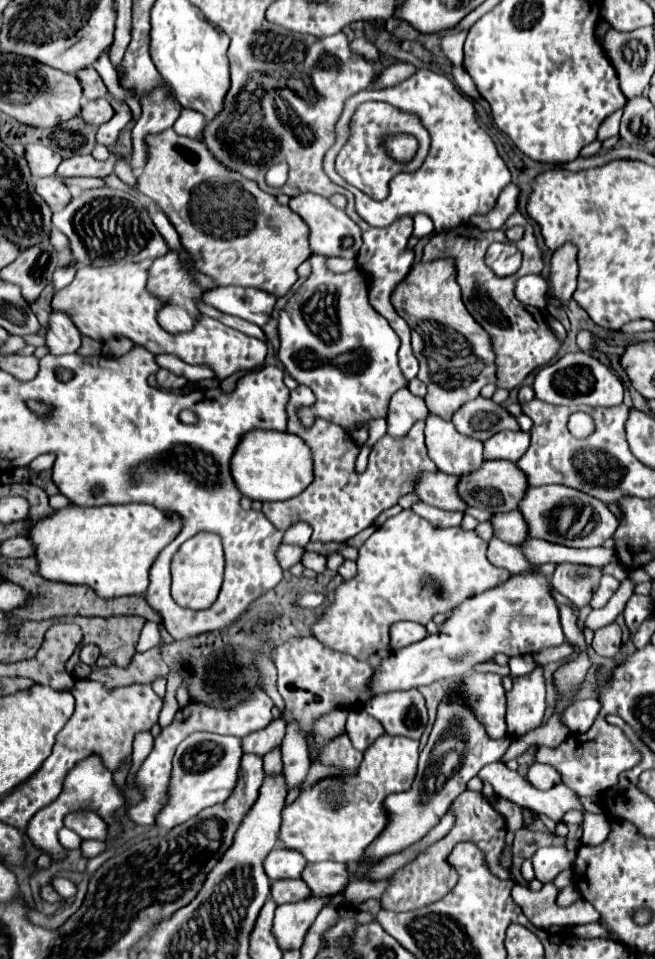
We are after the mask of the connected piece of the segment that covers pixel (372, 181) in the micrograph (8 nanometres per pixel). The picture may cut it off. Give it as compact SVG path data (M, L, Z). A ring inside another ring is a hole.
M362 103L354 117L352 117L352 137L350 141L346 143L346 147L340 151L338 159L336 159L336 171L354 187L358 187L360 191L364 191L366 195L370 195L372 199L386 199L390 189L388 189L388 183L390 179L404 170L405 172L418 171L428 155L428 149L430 149L430 135L426 130L426 127L420 123L418 115L412 115L412 113L404 113L388 103ZM390 133L410 133L418 139L419 147L416 153L416 157L402 165L402 163L396 163L394 159L388 157L388 153L384 151L382 147L382 137L384 135L390 135Z

